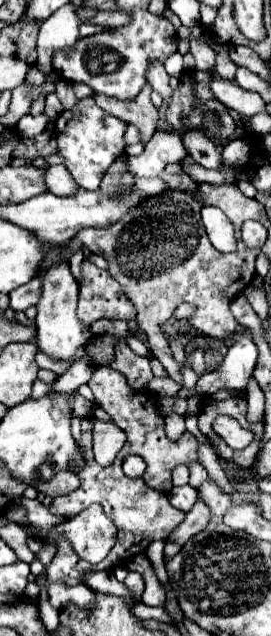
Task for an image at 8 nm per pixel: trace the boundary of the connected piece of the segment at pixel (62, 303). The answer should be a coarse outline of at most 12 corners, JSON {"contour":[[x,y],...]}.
{"contour":[[67,263],[45,273],[37,349],[71,363],[93,339]]}

